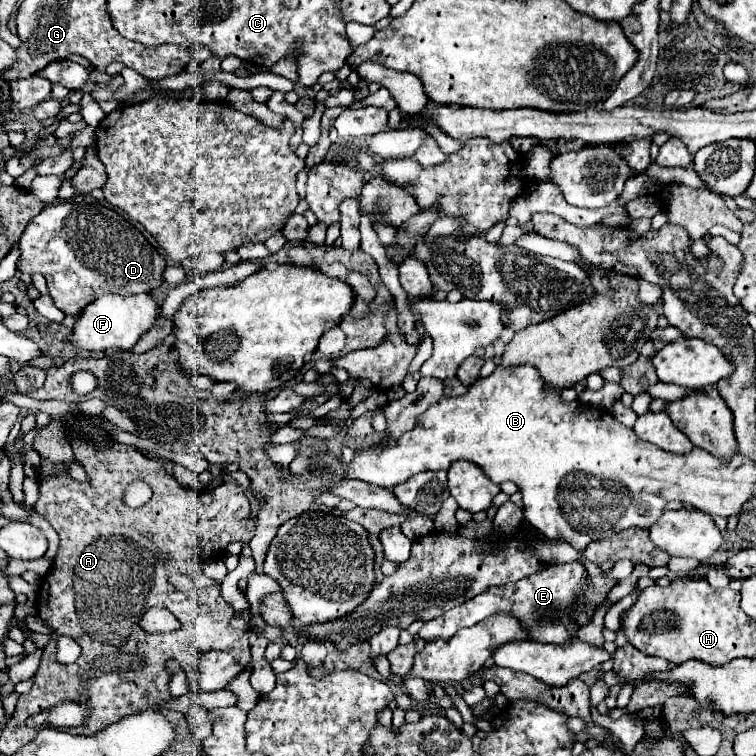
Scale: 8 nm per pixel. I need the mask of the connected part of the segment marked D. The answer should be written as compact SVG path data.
M63 202L45 206L25 228L19 240L19 260L17 270L25 274L41 272L47 280L49 296L55 306L67 316L77 316L87 304L97 300L97 296L117 292L117 294L141 294L151 292L163 284L165 260L159 252L145 240L145 236L117 210L103 204L79 204Z

